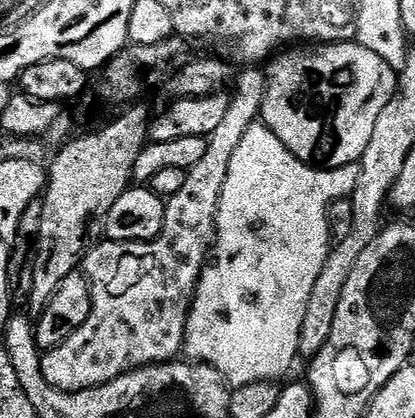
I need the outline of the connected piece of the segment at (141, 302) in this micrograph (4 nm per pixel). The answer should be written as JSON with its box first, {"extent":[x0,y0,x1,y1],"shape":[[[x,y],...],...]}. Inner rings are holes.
{"extent":[40,70,266,392],"shape":[[[244,70],[240,76],[240,81],[236,84],[236,93],[231,93],[226,116],[222,118],[218,128],[208,135],[206,138],[208,145],[206,146],[206,155],[201,158],[193,168],[186,171],[186,183],[182,185],[182,190],[178,190],[178,194],[167,197],[164,205],[164,225],[160,231],[160,237],[157,240],[146,240],[143,244],[123,244],[117,240],[105,239],[104,244],[97,243],[95,246],[89,247],[83,261],[82,271],[88,278],[89,284],[92,285],[92,313],[90,318],[86,318],[84,325],[77,330],[74,335],[66,342],[62,342],[62,346],[51,348],[50,351],[43,353],[40,357],[42,362],[42,378],[46,378],[46,382],[50,382],[50,386],[54,386],[63,392],[84,392],[88,388],[97,388],[106,382],[110,382],[114,378],[124,376],[127,372],[132,372],[135,368],[147,368],[150,364],[163,364],[172,362],[181,355],[184,346],[184,335],[186,334],[186,322],[188,315],[192,309],[192,300],[196,296],[196,283],[200,280],[200,271],[204,269],[206,261],[210,256],[210,249],[214,244],[214,233],[216,231],[216,211],[220,205],[222,198],[222,186],[226,186],[226,174],[230,174],[230,158],[234,158],[234,150],[238,150],[239,143],[242,142],[242,134],[246,134],[246,130],[254,123],[257,123],[260,115],[260,102],[266,87],[266,76],[260,70]]]}

